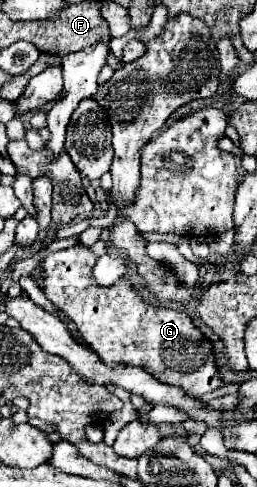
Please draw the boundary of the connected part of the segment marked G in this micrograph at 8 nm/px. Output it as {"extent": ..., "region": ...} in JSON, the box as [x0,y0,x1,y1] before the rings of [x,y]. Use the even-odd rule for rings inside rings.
{"extent":[35,245,223,397],"region":[[[83,245],[55,251],[41,261],[43,275],[35,281],[45,297],[67,313],[85,343],[89,343],[107,365],[115,367],[121,363],[141,367],[149,375],[155,375],[155,379],[191,391],[191,395],[197,397],[223,385],[213,343],[193,325],[193,319],[185,311],[143,303],[127,279],[119,279],[109,287],[99,287],[91,277],[95,261],[97,255]]]}

